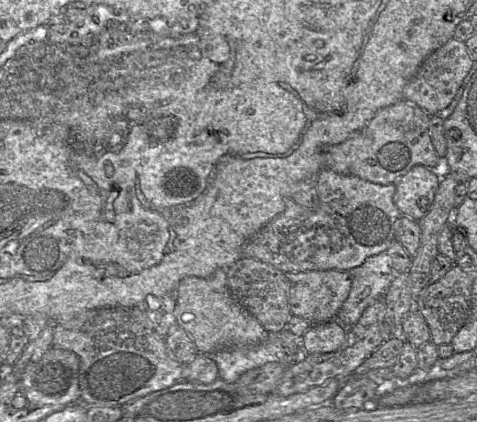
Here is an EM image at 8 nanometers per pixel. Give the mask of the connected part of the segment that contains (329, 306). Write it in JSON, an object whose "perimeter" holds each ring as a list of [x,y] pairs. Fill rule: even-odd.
{"perimeter":[[[312,270],[285,274],[289,282],[288,303],[291,315],[303,318],[311,325],[335,319],[352,284],[348,271]]]}

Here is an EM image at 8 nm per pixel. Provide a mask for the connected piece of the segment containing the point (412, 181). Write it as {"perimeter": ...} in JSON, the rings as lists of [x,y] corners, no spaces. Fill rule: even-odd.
{"perimeter":[[[412,167],[395,184],[394,203],[401,212],[415,221],[429,211],[442,178],[442,168]]]}

